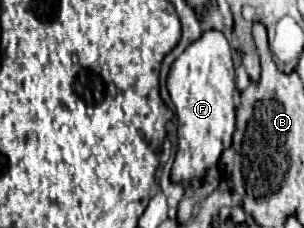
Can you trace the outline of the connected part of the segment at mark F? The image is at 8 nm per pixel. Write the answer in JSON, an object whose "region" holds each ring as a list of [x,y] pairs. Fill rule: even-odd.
{"region":[[[207,30],[171,64],[167,74],[167,90],[177,110],[177,142],[179,150],[173,162],[171,178],[183,184],[199,184],[199,176],[217,164],[221,152],[231,146],[235,130],[235,74],[231,48],[223,32]]]}

